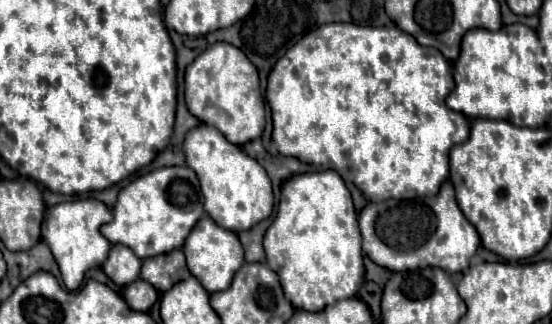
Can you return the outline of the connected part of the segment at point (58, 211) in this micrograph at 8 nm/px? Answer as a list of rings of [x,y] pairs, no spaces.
[[[94,198],[62,202],[46,210],[41,225],[42,240],[48,242],[68,290],[76,290],[82,284],[84,272],[88,268],[104,264],[106,254],[110,252],[110,242],[102,236],[100,226],[110,220],[112,220],[110,208]]]

